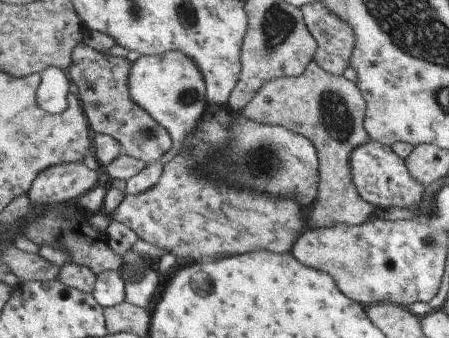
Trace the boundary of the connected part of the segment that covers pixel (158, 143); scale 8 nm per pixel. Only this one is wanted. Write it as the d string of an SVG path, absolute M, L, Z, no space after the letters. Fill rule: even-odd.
M79 43L73 51L73 62L68 69L71 80L79 87L79 98L85 108L93 134L108 134L122 144L124 154L144 160L147 164L160 161L172 149L172 137L146 108L133 100L129 77L134 62L96 51L86 43Z

